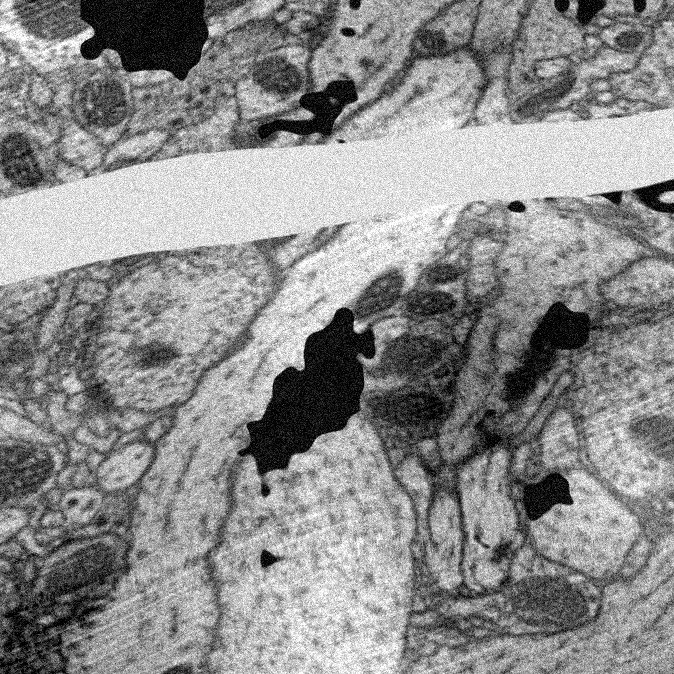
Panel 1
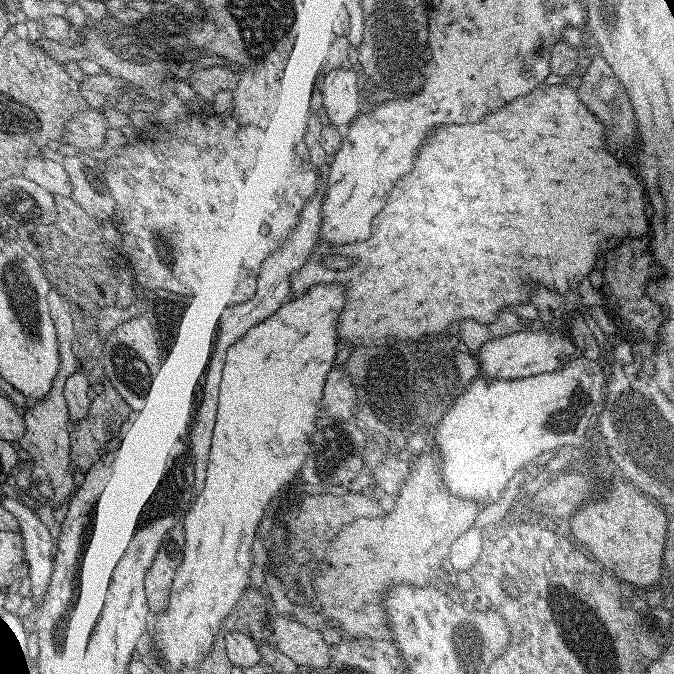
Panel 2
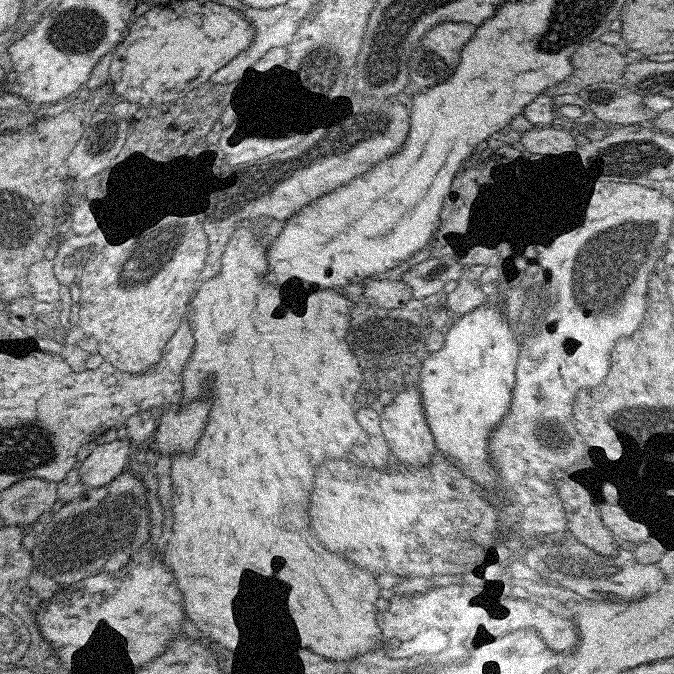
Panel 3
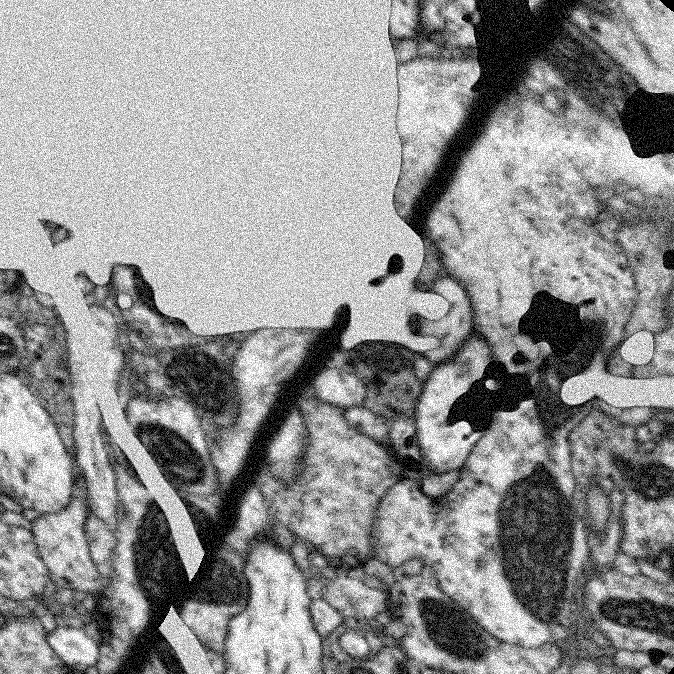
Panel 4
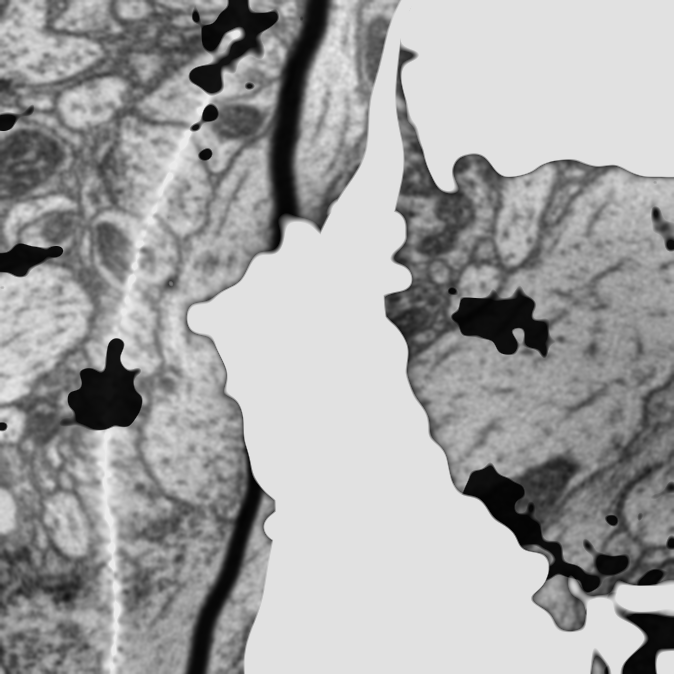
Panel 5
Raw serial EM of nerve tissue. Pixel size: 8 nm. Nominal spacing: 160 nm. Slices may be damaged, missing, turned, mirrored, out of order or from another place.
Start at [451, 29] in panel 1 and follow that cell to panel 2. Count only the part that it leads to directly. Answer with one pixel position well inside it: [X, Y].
[171, 549]

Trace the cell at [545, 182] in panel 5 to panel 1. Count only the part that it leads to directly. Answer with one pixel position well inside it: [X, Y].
[492, 531]

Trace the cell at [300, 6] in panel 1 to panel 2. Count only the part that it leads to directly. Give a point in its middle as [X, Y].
[78, 402]

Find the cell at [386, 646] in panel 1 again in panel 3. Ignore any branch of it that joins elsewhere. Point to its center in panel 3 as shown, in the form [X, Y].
[277, 372]

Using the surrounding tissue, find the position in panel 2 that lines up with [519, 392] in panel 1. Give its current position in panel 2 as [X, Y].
[479, 489]

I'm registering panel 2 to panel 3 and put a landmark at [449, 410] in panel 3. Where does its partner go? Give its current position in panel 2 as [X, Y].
[480, 424]

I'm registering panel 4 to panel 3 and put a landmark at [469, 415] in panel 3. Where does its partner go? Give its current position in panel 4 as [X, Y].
[501, 346]

